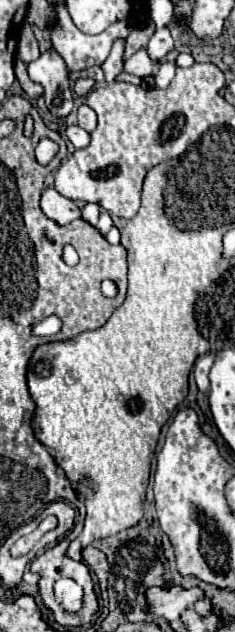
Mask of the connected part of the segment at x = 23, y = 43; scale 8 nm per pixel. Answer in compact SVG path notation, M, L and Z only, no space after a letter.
M24 23L22 31L20 31L20 39L18 39L16 58L22 59L24 63L30 63L34 59L40 57L40 51L38 51L38 41L30 29L28 23Z

